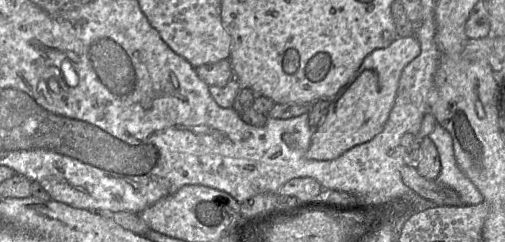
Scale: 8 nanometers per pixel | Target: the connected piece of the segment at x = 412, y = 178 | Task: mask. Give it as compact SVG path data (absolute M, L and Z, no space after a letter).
M410 164L405 165L401 171L403 182L414 194L429 200L438 206L463 205L459 194L449 186L443 185L437 179L430 180L419 174Z

